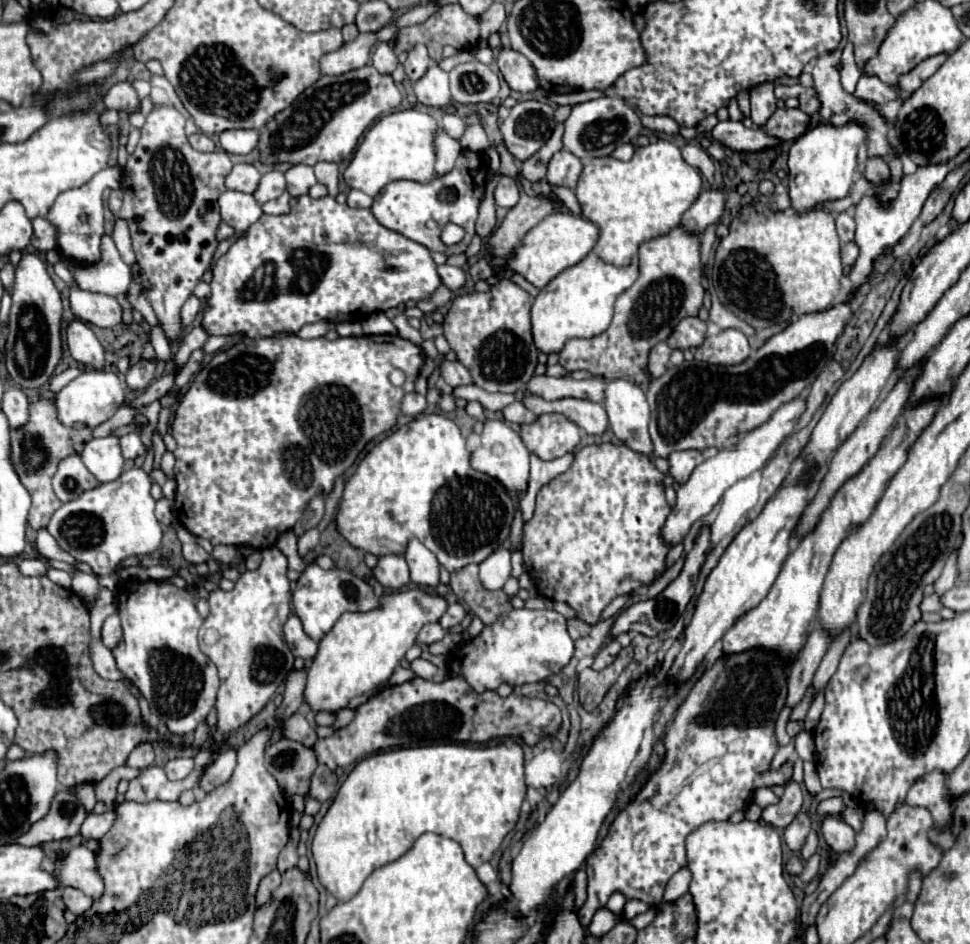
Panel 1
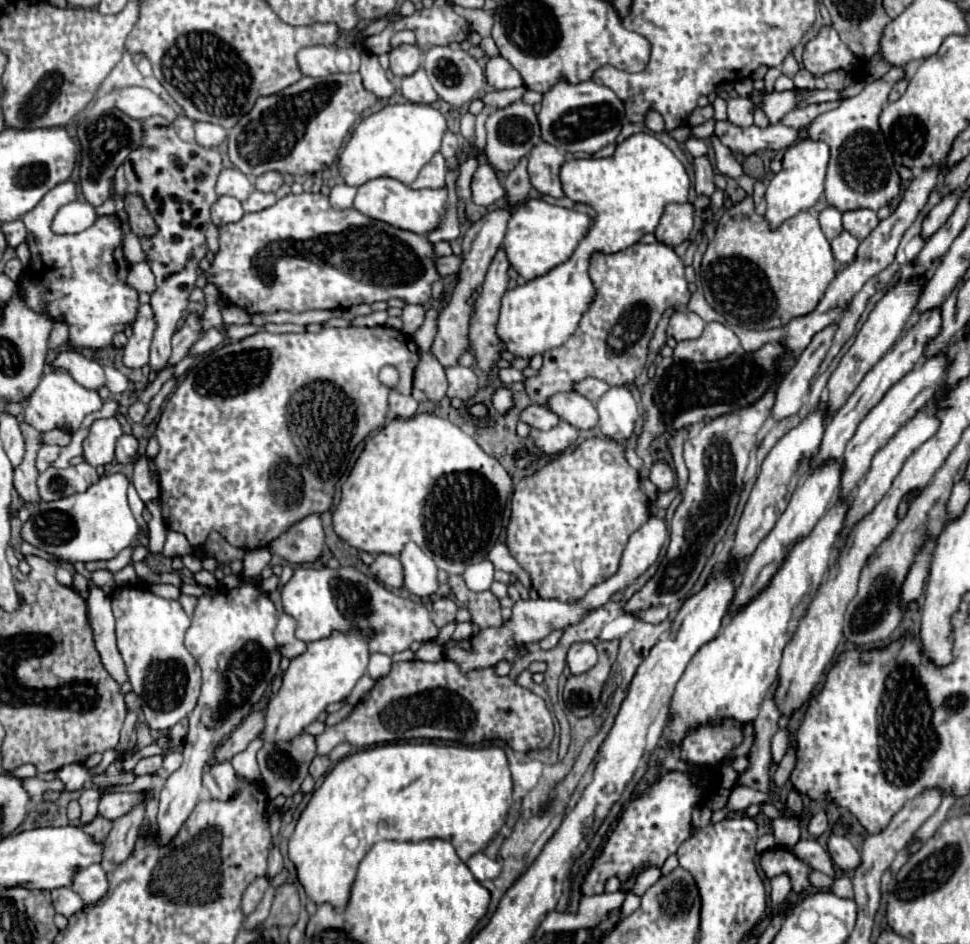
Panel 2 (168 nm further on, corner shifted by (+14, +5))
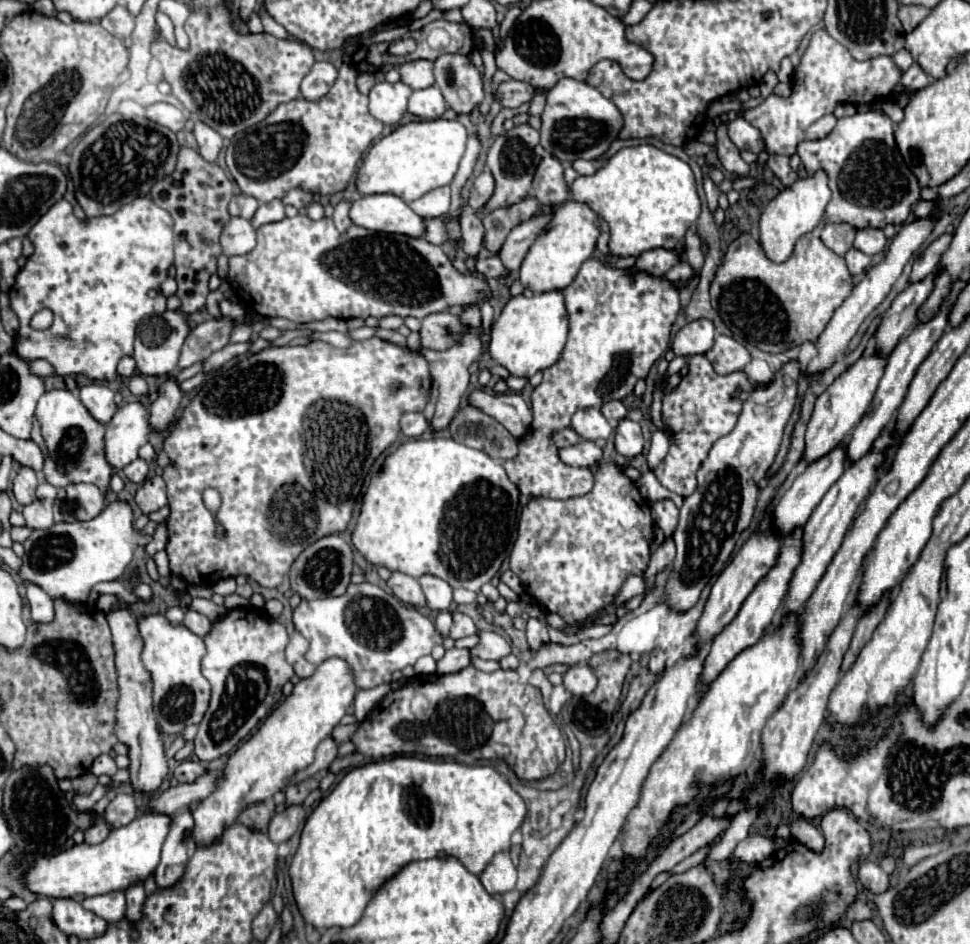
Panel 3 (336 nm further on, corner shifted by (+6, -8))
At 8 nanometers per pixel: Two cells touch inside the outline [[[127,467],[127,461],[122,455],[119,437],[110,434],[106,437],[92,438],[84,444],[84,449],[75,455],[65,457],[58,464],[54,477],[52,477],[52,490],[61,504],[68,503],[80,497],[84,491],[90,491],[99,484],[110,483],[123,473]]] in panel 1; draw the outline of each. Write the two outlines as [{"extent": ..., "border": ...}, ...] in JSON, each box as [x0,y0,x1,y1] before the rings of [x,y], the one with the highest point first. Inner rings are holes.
[{"extent":[79,434,127,484],"border":[[[110,434],[92,438],[79,453],[86,469],[98,479],[99,484],[110,483],[123,473],[127,461],[122,455],[119,437]]]},{"extent":[51,454,99,504],"border":[[[75,454],[60,461],[51,485],[56,497],[64,504],[77,499],[84,491],[95,489],[99,481],[86,469],[79,454]]]}]

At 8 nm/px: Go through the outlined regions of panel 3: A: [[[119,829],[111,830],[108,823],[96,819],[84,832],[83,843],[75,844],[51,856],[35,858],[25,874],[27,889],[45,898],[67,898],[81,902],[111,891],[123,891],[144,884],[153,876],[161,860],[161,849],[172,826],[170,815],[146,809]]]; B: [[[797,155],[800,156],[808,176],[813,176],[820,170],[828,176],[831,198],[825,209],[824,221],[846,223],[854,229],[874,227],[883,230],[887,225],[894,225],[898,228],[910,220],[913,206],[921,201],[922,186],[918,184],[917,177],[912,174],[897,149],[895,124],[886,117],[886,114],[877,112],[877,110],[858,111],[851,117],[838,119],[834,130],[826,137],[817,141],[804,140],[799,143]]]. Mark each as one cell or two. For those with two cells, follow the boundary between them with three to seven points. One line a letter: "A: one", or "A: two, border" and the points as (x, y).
A: two, border (111, 830), (100, 842), (95, 844), (83, 843)
B: one

